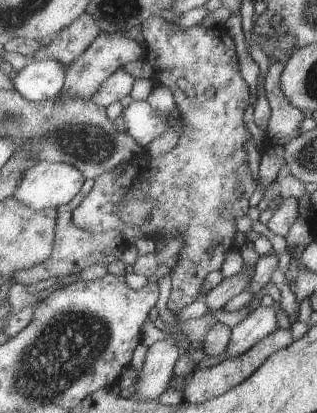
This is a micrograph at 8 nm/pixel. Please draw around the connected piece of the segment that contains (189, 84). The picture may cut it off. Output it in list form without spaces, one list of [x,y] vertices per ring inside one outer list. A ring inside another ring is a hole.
[[[158,16],[150,17],[142,26],[142,38],[147,42],[148,49],[146,59],[156,69],[153,80],[172,89],[182,119],[184,119],[184,133],[174,151],[170,151],[168,155],[150,157],[146,167],[139,169],[138,173],[134,172],[134,169],[130,172],[129,167],[134,167],[134,162],[130,162],[130,164],[124,164],[122,169],[113,169],[96,178],[90,193],[77,208],[74,208],[73,221],[76,227],[94,233],[120,231],[131,245],[142,237],[152,237],[156,241],[161,241],[161,237],[170,240],[182,237],[183,246],[173,264],[170,275],[172,288],[166,303],[174,313],[200,299],[204,281],[212,272],[222,269],[228,251],[234,247],[234,237],[238,233],[236,221],[240,217],[248,215],[248,211],[252,207],[250,197],[256,189],[259,189],[259,183],[250,172],[248,153],[244,149],[244,143],[253,139],[244,125],[244,113],[248,111],[249,105],[255,105],[258,97],[252,95],[252,89],[248,87],[248,83],[244,81],[244,77],[240,73],[238,53],[236,53],[236,45],[234,45],[236,43],[228,35],[226,28],[221,25],[208,28],[197,25],[178,29],[178,25]],[[208,87],[214,89],[211,97],[206,97]],[[240,187],[243,189],[242,193],[238,193]],[[122,199],[152,201],[153,217],[150,217],[148,223],[142,223],[138,227],[128,225],[118,213],[118,205],[122,203]]]

